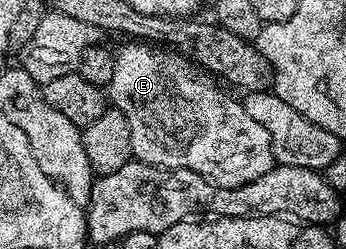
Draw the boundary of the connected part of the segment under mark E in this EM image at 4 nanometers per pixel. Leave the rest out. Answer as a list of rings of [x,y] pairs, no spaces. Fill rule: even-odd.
[[[142,40],[126,44],[113,54],[109,102],[129,120],[131,152],[138,161],[170,170],[192,170],[221,188],[249,184],[275,167],[269,132],[245,112],[234,93],[226,94],[206,82],[178,53]]]

